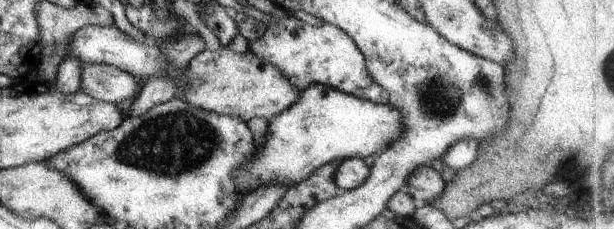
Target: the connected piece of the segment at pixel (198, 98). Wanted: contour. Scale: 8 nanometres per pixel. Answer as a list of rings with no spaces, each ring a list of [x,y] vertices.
[[[219,47],[214,51],[204,49],[190,60],[186,70],[189,87],[185,92],[180,93],[178,98],[202,110],[215,112],[219,115],[238,117],[244,122],[250,120],[252,117],[262,117],[267,121],[270,120],[273,116],[280,114],[291,104],[294,104],[302,92],[273,64],[264,62],[248,50],[245,53],[236,53],[230,47]]]

